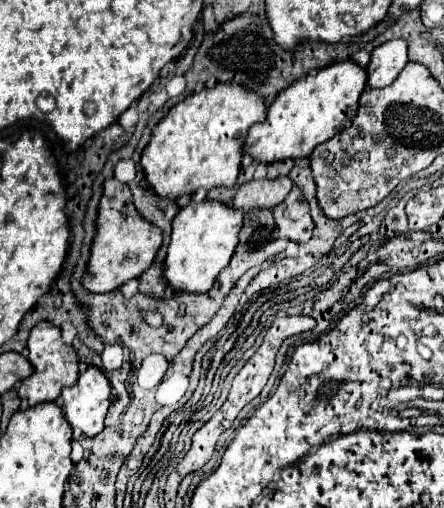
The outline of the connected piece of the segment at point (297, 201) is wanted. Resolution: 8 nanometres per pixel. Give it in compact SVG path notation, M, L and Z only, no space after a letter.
M293 187L287 199L273 209L273 217L279 235L297 243L307 243L311 239L315 223L311 219L309 203L299 187Z

